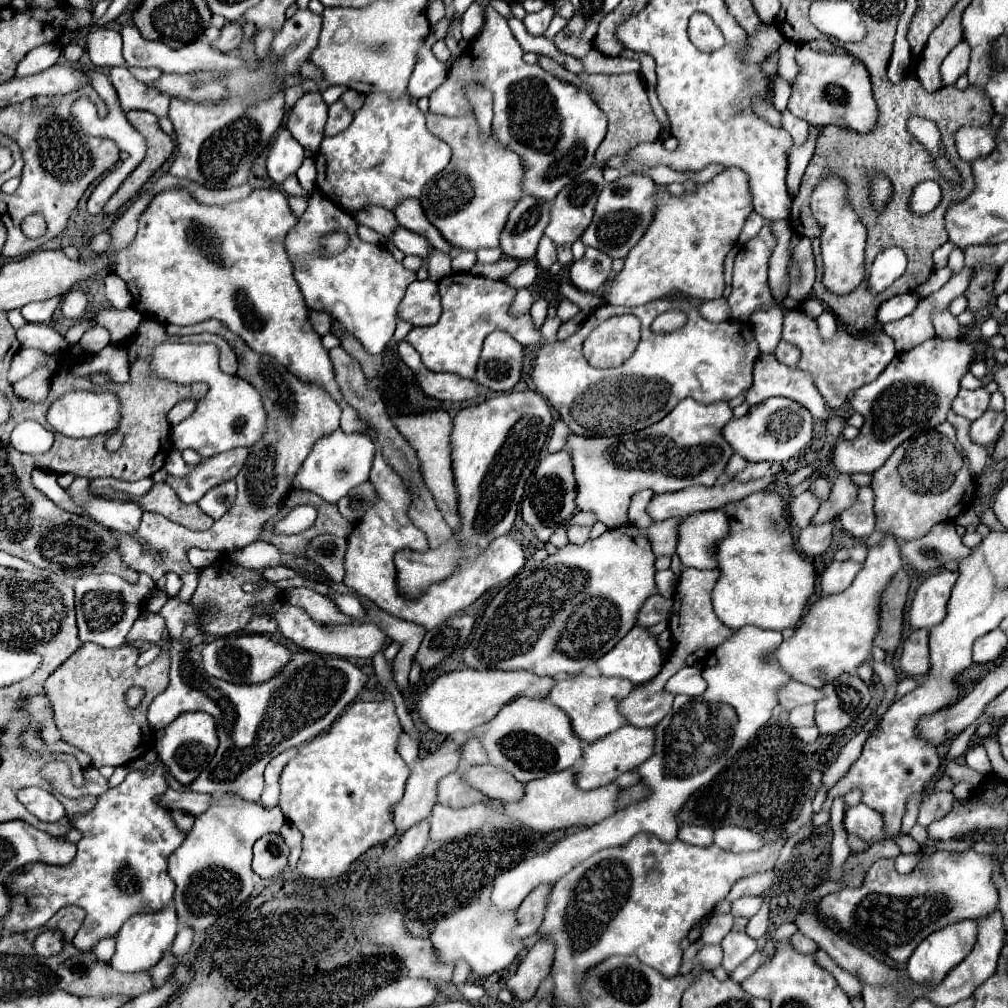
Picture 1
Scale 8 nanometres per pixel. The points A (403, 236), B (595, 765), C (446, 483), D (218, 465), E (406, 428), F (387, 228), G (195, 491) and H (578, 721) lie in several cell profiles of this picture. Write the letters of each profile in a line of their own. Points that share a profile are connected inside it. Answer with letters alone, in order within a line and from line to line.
A
B
C E
D G
F
H

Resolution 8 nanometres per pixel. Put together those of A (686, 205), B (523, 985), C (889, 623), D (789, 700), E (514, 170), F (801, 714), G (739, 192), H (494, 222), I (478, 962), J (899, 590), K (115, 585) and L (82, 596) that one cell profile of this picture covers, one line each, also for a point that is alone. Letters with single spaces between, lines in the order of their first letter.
A G
B
C J
D
E H
F
I
K L

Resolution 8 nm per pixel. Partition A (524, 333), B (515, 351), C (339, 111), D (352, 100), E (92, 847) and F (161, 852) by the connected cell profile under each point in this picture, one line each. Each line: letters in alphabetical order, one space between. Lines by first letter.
A
B
C
D
E F

